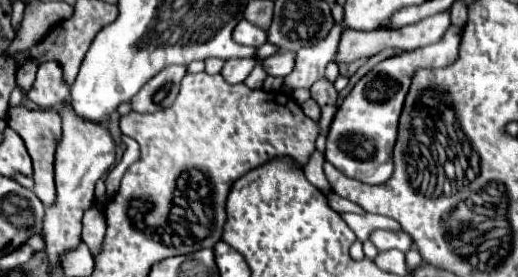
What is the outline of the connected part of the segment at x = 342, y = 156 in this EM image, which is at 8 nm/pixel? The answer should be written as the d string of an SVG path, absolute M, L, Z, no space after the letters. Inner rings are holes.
M451 26L439 42L425 48L417 48L413 52L401 52L373 66L341 102L329 126L327 162L331 162L337 170L347 174L349 178L357 178L367 184L385 182L393 172L391 154L397 138L397 122L403 108L403 98L407 94L407 86L411 84L411 74L417 68L425 68L425 66L439 68L451 64L457 58L459 42L461 42L461 28ZM345 146L353 146L353 148L345 148Z

